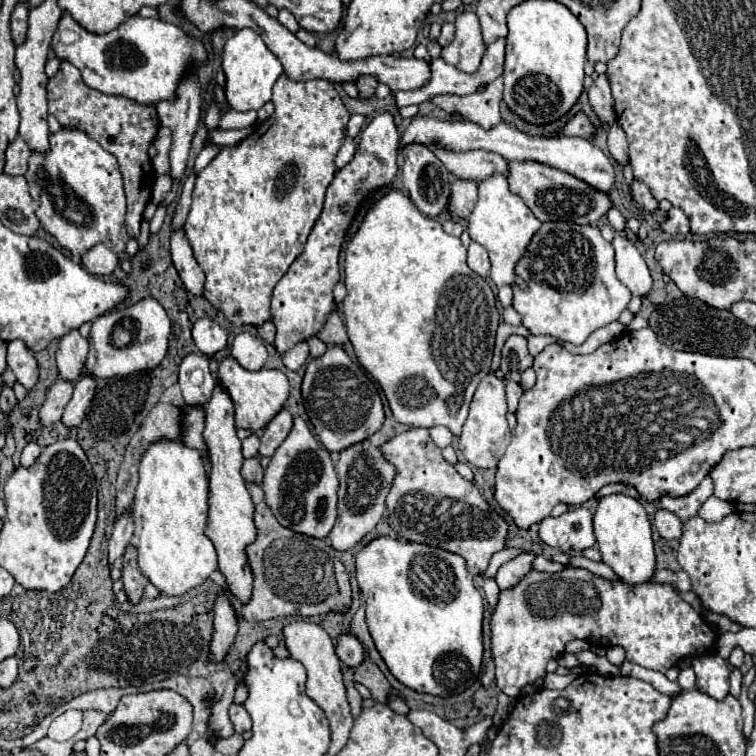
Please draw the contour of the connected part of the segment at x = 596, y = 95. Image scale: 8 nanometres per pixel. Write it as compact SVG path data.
M606 75L596 77L596 81L588 89L588 97L590 97L590 105L594 113L598 115L598 119L606 125L612 125L616 119L616 113L614 113L614 99L612 99L610 83Z

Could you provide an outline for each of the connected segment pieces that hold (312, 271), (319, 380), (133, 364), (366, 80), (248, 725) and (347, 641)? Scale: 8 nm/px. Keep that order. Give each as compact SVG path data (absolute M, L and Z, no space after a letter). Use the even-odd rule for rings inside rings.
M380 113L366 125L366 129L362 129L354 159L346 167L336 171L334 181L328 185L326 191L324 209L312 227L304 251L296 257L286 275L274 287L272 295L272 323L276 325L274 347L280 355L292 349L296 343L314 337L326 323L328 315L336 309L332 289L340 281L338 257L346 237L346 229L350 229L366 197L372 191L382 189L384 185L390 185L394 181L396 173L400 171L398 151L400 151L400 133L394 125L394 119L390 113Z
M330 345L322 357L310 359L302 381L302 401L320 443L330 453L340 453L342 449L372 437L384 423L382 399L374 379L338 345Z
M142 299L132 307L110 311L92 323L92 331L88 337L90 353L84 361L84 371L96 379L106 379L152 369L166 355L170 331L170 319L164 307L154 299Z
M358 77L356 79L356 87L358 87L358 97L360 99L370 99L376 93L378 79L376 77Z
M232 705L230 707L230 719L234 723L236 733L244 733L244 731L252 729L252 719L250 719L248 711L242 705Z
M340 635L338 637L338 643L336 643L336 655L340 657L340 661L346 665L346 667L358 667L364 663L366 659L366 653L364 653L364 647L362 643L354 637L354 635Z

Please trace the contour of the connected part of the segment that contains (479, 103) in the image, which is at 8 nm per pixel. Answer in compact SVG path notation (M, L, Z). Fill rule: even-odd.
M502 77L494 79L484 91L472 95L436 95L428 99L432 105L438 105L446 113L460 113L464 119L478 123L484 129L492 129L502 121L500 117L500 101L502 101Z

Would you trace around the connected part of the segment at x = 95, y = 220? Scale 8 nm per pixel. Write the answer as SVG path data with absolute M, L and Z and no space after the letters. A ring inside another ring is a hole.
M60 129L58 133L50 135L52 149L48 153L32 153L28 161L26 181L30 185L32 199L40 201L40 207L36 209L36 215L42 223L42 227L58 239L58 243L68 249L74 257L82 257L88 249L92 249L98 243L104 243L114 253L124 253L128 243L128 233L124 225L124 213L126 213L126 197L122 189L122 175L118 169L118 161L112 153L102 149L94 139L90 139L82 131L72 129Z

